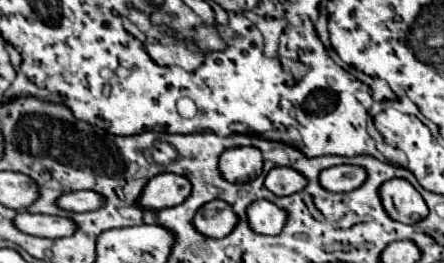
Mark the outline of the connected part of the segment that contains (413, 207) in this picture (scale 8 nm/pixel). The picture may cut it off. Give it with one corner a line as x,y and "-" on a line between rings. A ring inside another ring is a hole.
402,178
388,180
378,190
386,214
402,224
416,224
428,216
428,206
414,186

